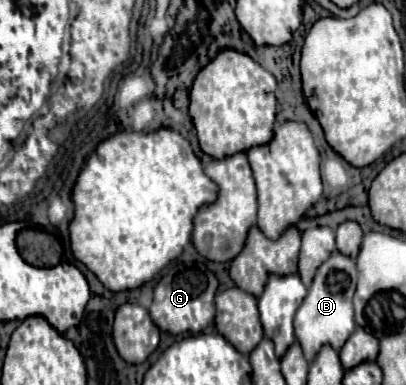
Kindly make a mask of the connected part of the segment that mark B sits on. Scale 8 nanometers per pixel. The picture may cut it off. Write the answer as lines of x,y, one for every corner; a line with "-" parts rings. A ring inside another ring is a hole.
334,250
332,256
318,268
314,282
294,316
294,334
308,362
316,358
324,344
330,344
334,350
340,350
340,346
344,346
344,342
354,332
356,328
352,304
354,290
356,290
356,262

